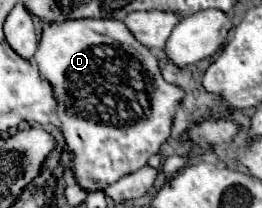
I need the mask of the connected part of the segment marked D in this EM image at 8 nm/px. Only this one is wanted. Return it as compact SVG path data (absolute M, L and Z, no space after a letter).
M74 19L74 21L64 21L64 23L52 23L52 25L48 23L48 25L42 27L42 39L38 43L38 51L36 51L34 59L38 63L42 79L46 79L52 85L52 93L56 97L56 117L60 119L60 131L64 135L66 149L72 155L74 179L76 179L76 183L82 189L86 189L86 191L96 191L96 189L104 191L108 185L116 183L124 175L134 173L140 167L144 167L148 163L148 159L154 153L158 153L160 147L168 141L170 131L172 131L172 123L174 123L174 117L176 117L176 111L178 111L178 107L180 107L180 103L182 103L186 93L184 93L182 87L164 81L156 55L148 47L140 45L140 41L136 41L136 37L132 37L132 33L128 33L128 27L122 21L116 21L116 19Z

